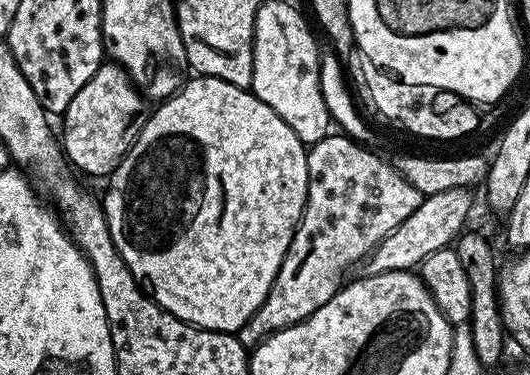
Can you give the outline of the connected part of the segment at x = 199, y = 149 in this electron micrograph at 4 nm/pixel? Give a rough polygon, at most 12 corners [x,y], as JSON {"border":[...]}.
{"border":[[186,78],[103,194],[167,313],[236,333],[307,201],[306,144]]}

